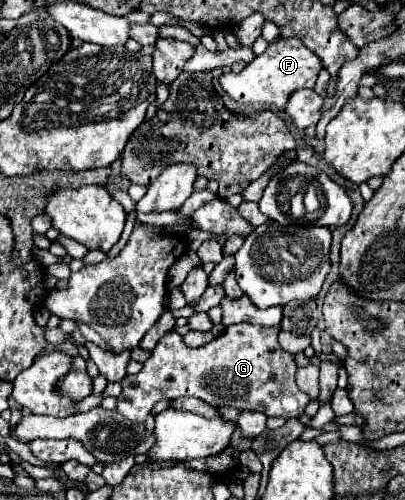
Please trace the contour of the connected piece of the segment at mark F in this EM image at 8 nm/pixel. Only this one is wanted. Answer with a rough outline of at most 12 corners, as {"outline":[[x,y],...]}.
{"outline":[[299,38],[275,40],[221,76],[239,104],[283,112],[323,64]]}

